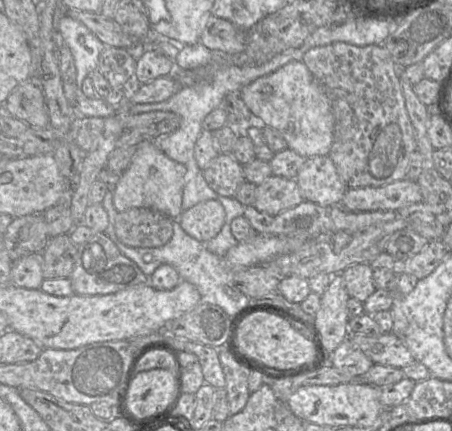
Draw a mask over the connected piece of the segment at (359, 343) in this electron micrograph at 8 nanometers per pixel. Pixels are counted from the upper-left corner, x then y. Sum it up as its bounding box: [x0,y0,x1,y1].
[347,332,415,368]

